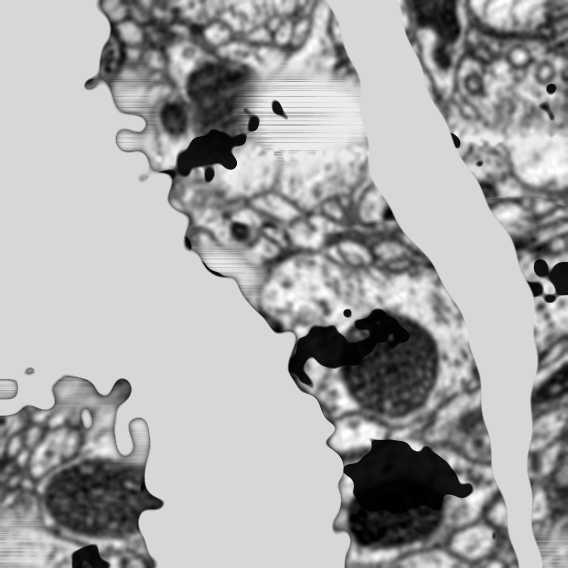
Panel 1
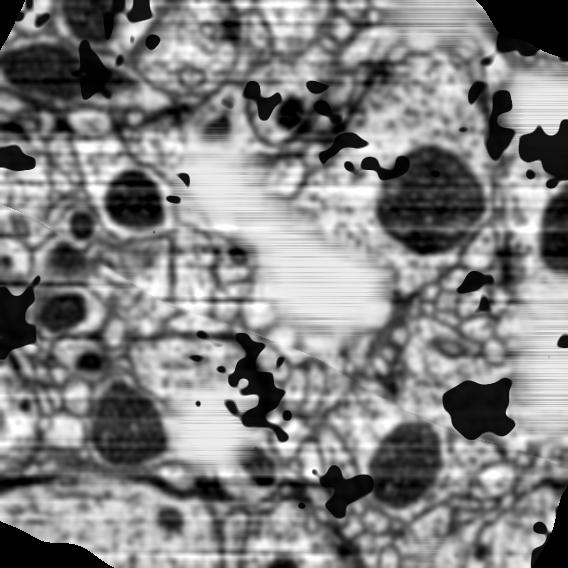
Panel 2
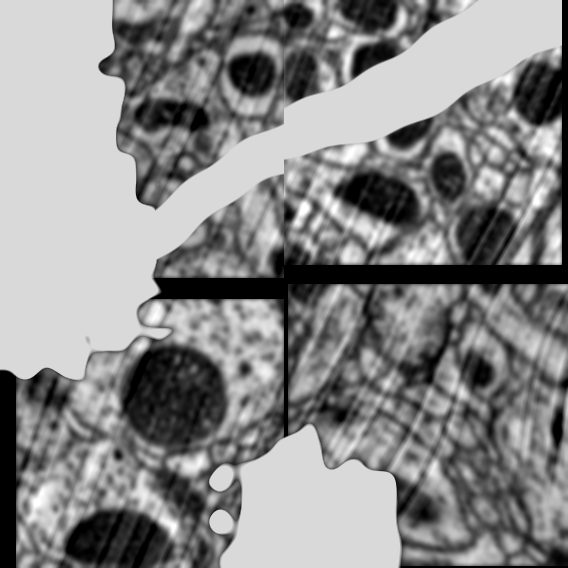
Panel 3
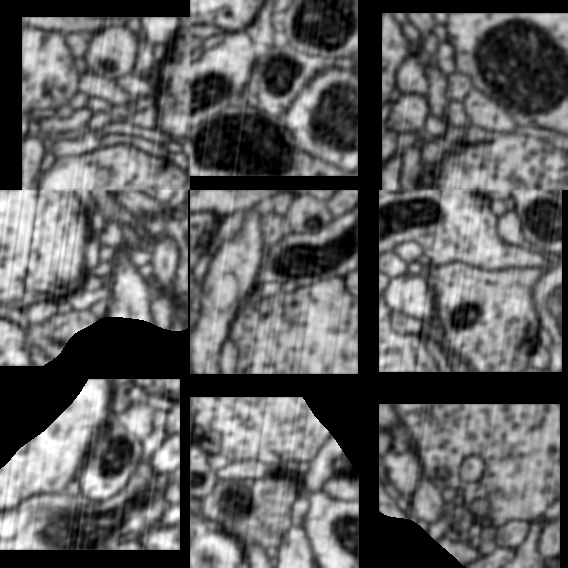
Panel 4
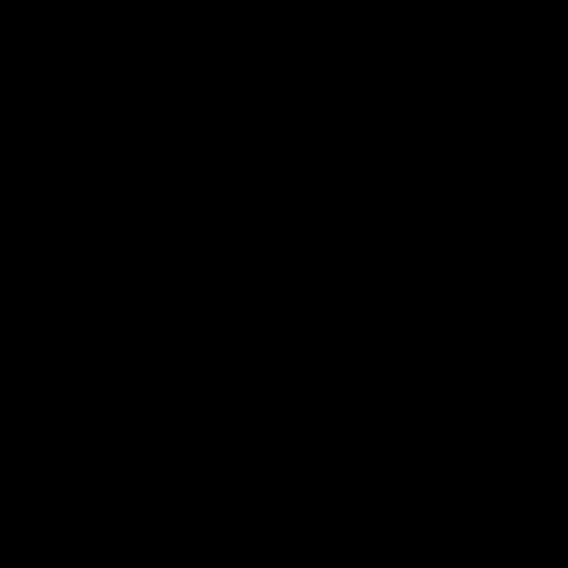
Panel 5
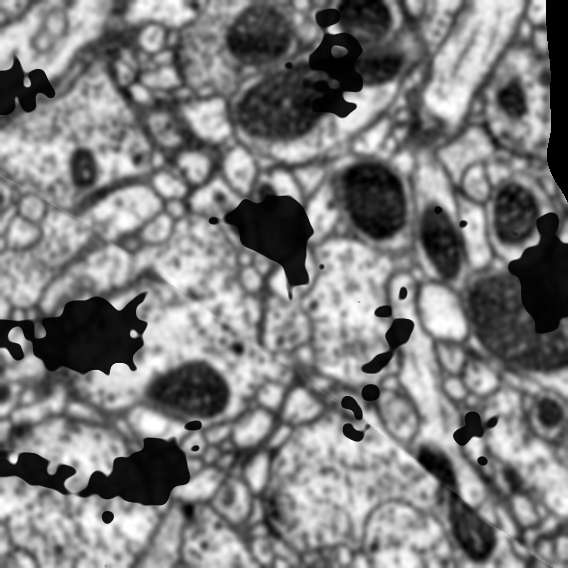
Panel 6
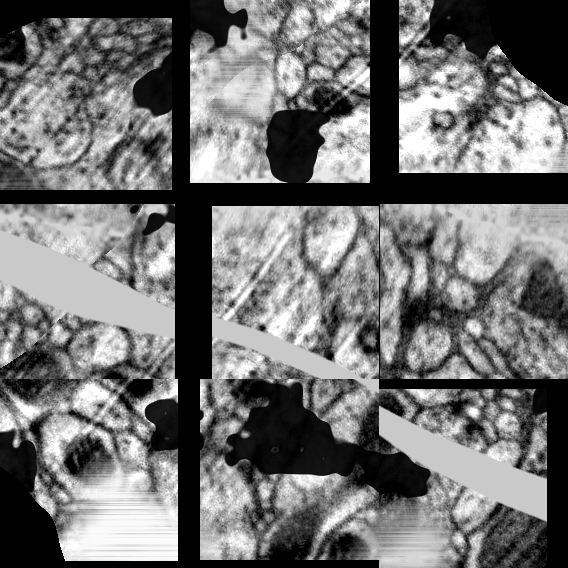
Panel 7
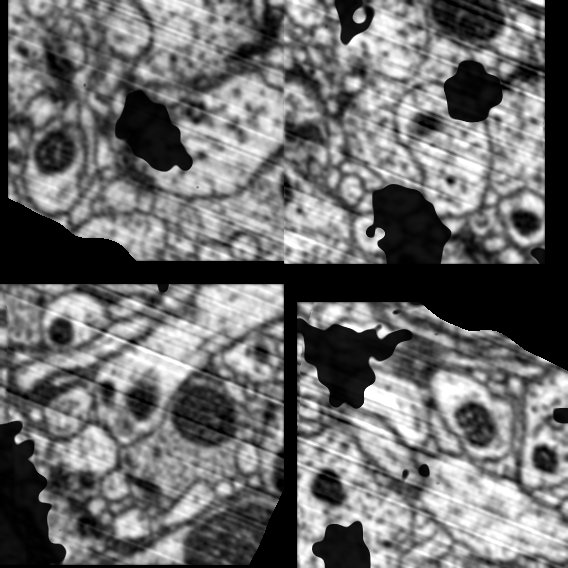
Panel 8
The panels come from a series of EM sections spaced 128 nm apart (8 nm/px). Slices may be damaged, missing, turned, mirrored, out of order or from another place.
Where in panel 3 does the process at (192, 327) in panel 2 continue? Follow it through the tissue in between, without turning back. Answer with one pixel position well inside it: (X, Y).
(353, 257)

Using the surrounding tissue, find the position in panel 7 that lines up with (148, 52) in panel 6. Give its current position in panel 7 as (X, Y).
(497, 418)

